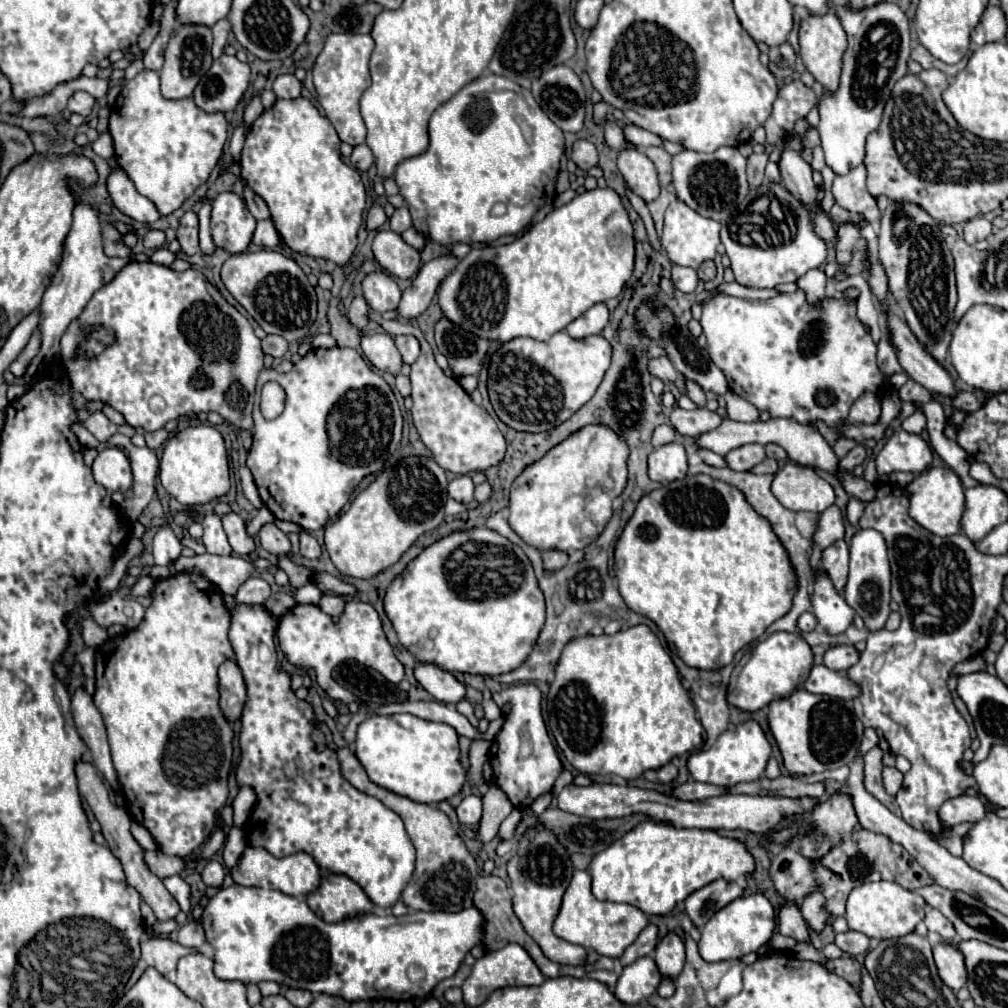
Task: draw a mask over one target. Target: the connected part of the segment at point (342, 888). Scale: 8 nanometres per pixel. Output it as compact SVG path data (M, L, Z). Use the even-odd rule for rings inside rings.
M323 870L321 886L307 896L309 908L327 922L339 922L347 916L359 916L373 910L373 902L351 878Z

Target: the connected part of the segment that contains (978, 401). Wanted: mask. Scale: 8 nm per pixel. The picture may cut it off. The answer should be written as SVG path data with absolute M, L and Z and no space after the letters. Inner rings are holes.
M957 380L957 388L959 388L959 392L957 392L955 398L953 398L953 410L973 412L973 410L977 410L977 408L983 404L983 400L987 398L985 392L975 390L975 388L967 386L967 384L961 382L961 380Z

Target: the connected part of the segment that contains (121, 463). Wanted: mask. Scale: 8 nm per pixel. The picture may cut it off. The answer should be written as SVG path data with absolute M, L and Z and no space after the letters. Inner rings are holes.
M117 446L103 448L97 454L91 468L93 468L93 476L97 484L105 486L111 492L121 492L121 494L129 492L131 482L133 482L131 464L129 464L127 454L121 448Z

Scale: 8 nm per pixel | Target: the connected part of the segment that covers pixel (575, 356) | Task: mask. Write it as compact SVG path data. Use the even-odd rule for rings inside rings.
M561 330L555 332L549 342L513 338L501 344L501 348L489 358L487 390L493 410L503 424L517 432L547 432L565 422L593 398L609 368L609 362L611 344L599 334L575 340ZM535 364L543 372L539 372Z

